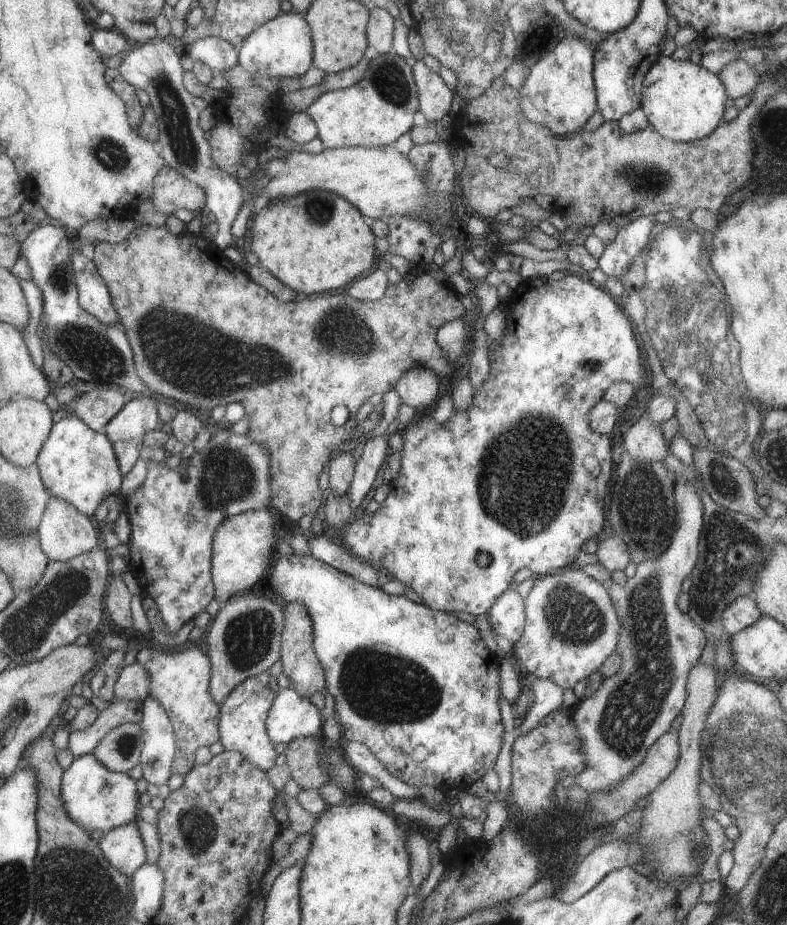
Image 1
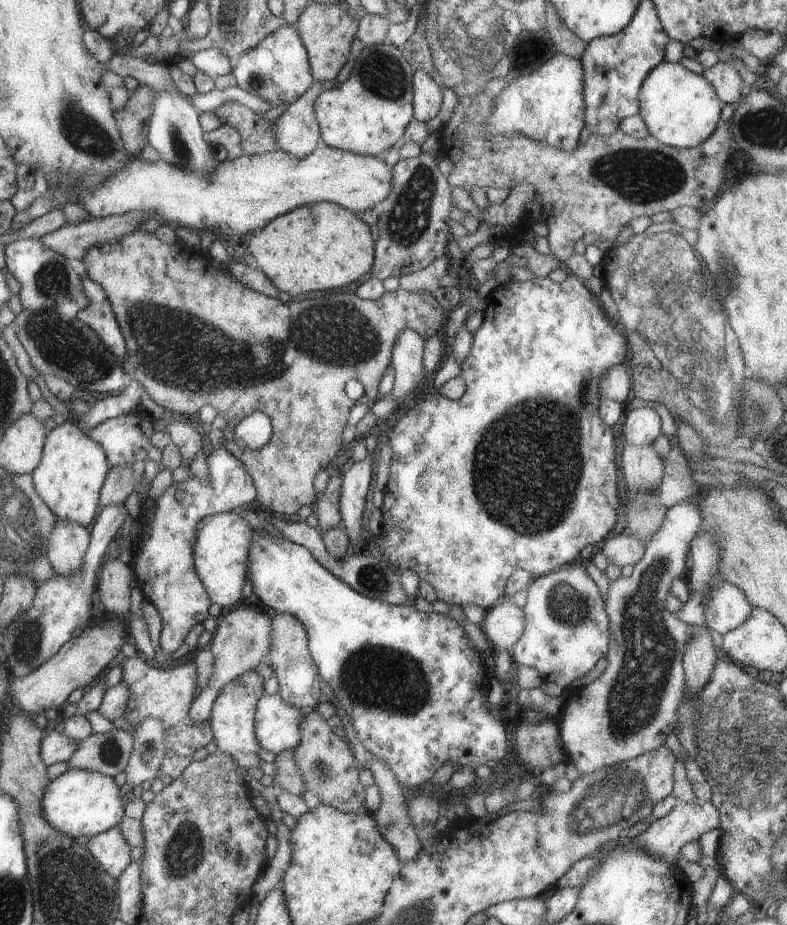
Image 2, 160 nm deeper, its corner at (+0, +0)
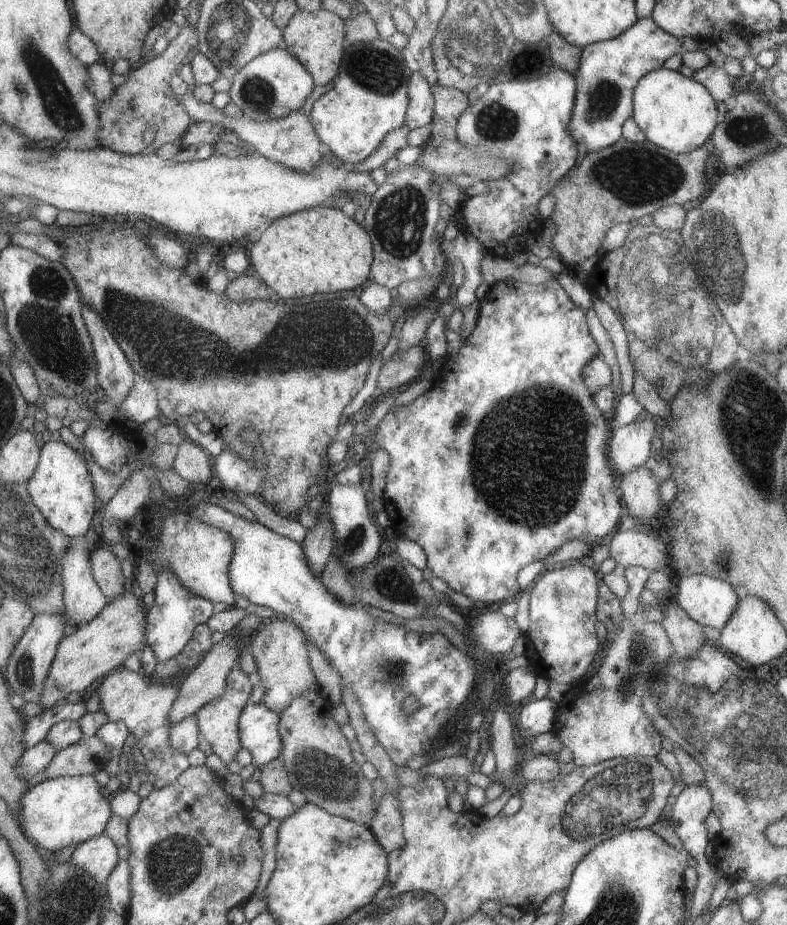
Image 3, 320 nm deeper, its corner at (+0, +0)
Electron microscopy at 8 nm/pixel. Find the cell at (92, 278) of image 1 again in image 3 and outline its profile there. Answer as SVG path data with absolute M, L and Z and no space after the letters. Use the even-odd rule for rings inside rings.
M87 305L82 306L81 316L84 325L86 326L87 336L91 343L98 386L100 386L101 390L105 393L108 405L118 407L122 404L127 393L135 384L137 374L133 372L128 358L123 354L123 351L119 348L119 345L112 337L112 334L108 331L108 328L103 324L101 317L97 316L97 313L93 312L93 309L90 309Z

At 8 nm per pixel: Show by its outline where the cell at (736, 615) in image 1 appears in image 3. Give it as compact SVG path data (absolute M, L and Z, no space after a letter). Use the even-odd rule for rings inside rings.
M707 575L675 576L672 593L691 620L719 631L738 599L729 584Z

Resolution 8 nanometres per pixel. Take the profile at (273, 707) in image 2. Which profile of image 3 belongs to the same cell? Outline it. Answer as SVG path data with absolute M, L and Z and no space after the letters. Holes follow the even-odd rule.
M247 703L238 718L240 748L251 754L252 764L263 766L278 755L281 739L278 736L278 715L263 703Z

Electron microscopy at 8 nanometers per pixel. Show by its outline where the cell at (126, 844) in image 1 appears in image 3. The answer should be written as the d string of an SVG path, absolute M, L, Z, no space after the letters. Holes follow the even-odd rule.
M103 833L88 838L74 846L70 862L77 865L94 881L103 885L118 861L115 843Z

